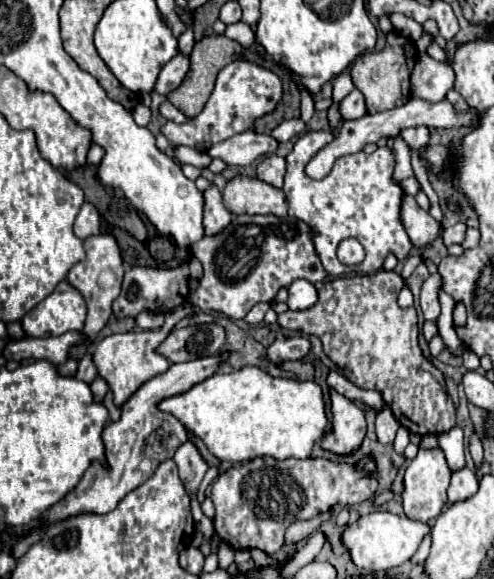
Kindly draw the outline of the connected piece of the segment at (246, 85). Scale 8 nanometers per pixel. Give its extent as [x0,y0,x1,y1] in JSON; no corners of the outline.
[161,59,281,151]

